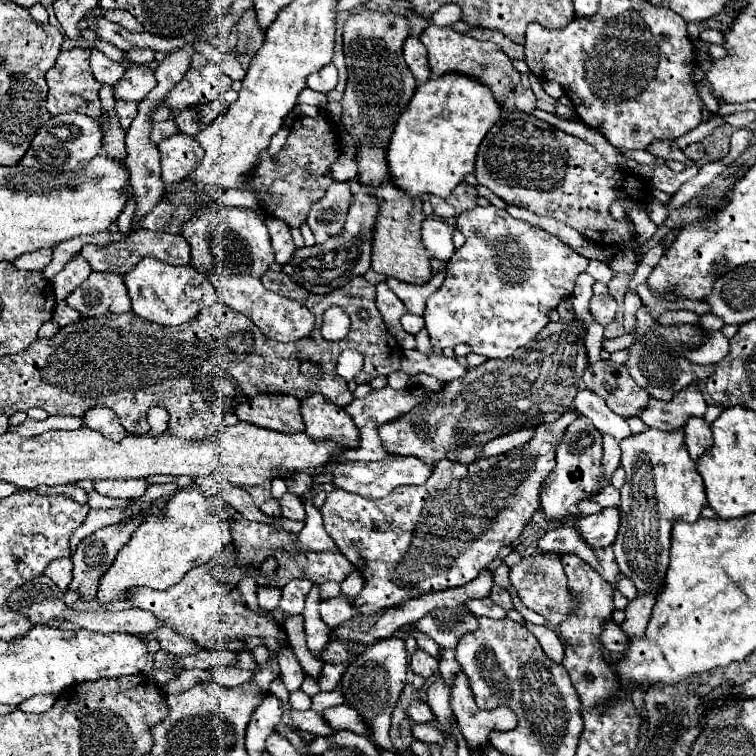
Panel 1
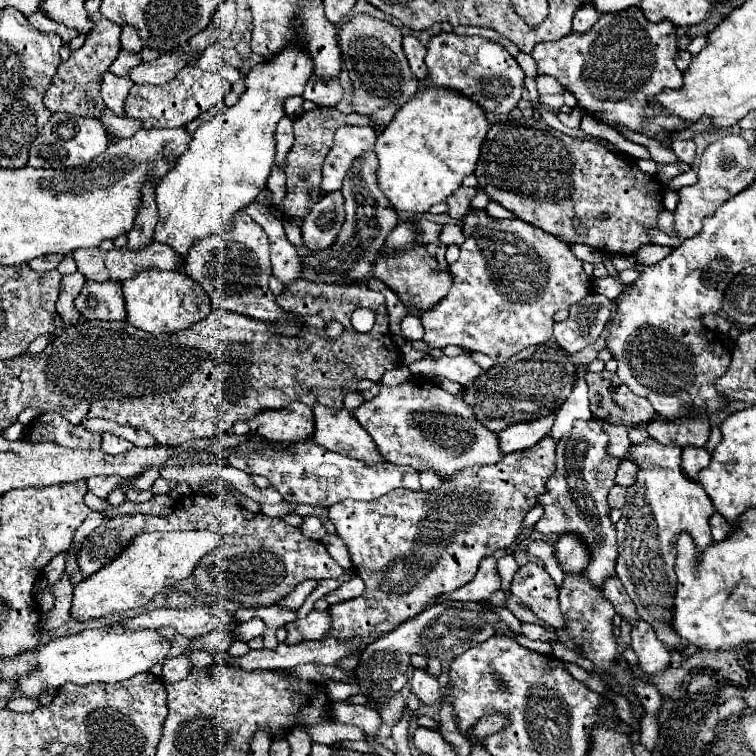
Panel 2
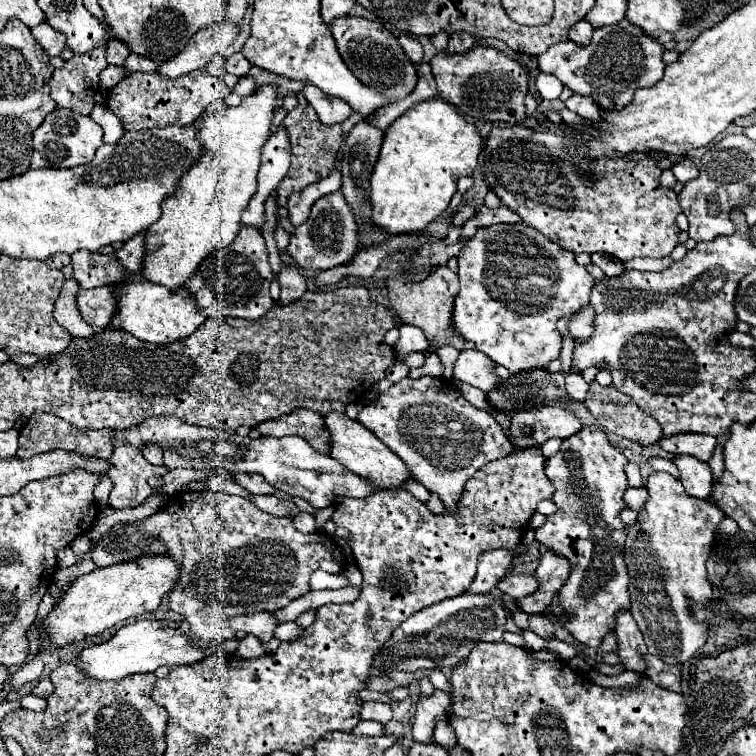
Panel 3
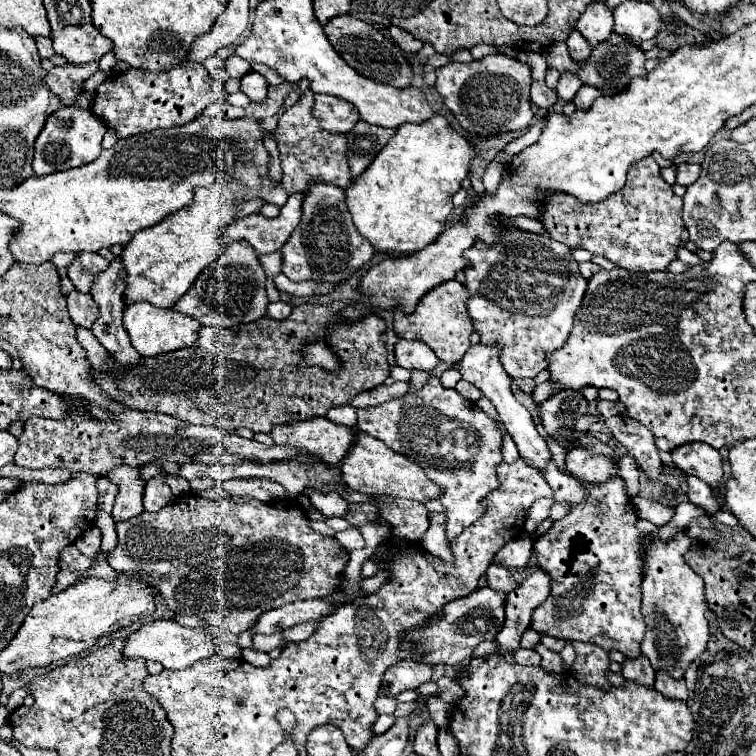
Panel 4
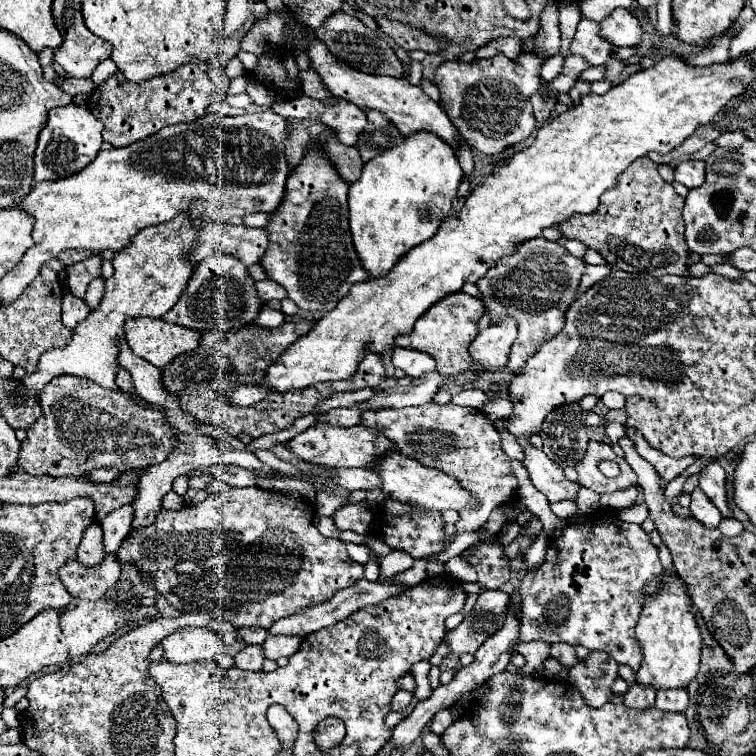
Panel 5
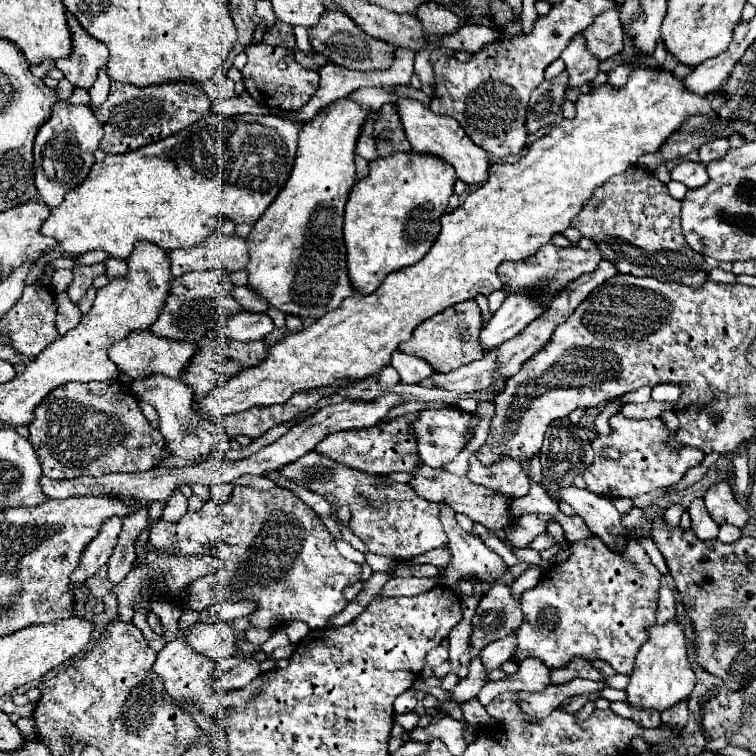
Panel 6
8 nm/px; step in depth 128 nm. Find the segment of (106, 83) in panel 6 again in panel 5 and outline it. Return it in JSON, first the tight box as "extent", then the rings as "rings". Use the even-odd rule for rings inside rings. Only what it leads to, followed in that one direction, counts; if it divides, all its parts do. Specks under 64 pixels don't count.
{"extent":[92,58,116,86],"rings":[[[108,58],[108,60],[104,60],[104,62],[94,70],[92,82],[94,82],[96,86],[100,86],[100,84],[104,84],[104,80],[108,80],[114,72],[116,72],[116,64]]]}

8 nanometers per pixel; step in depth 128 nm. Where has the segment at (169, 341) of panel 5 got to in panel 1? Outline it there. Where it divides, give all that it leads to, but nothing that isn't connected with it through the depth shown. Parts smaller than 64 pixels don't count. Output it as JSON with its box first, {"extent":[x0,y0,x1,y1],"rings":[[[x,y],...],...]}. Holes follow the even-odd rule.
{"extent":[124,256,218,326],"rings":[[[150,256],[140,260],[140,264],[136,264],[136,268],[124,276],[124,284],[132,300],[132,310],[140,318],[160,326],[184,324],[192,320],[202,308],[212,306],[218,300],[212,284],[208,284],[208,280],[192,266],[170,266],[166,262],[152,260]]]}

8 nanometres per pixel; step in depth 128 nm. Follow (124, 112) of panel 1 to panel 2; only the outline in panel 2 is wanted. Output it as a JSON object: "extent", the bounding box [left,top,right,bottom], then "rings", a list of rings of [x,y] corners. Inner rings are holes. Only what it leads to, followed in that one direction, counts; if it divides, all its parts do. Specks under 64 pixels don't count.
{"extent":[100,72,132,116],"rings":[[[106,72],[104,80],[102,80],[102,90],[100,90],[100,96],[102,96],[106,108],[116,112],[118,116],[124,116],[122,106],[124,106],[124,98],[128,96],[130,88],[132,88],[132,80],[128,76],[120,78],[120,76]]]}

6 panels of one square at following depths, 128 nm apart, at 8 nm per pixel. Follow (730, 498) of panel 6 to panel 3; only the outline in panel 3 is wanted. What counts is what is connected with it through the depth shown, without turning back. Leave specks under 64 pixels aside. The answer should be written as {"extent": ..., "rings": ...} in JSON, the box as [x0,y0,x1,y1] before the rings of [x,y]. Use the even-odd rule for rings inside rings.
{"extent":[660,434,716,462],"rings":[[[680,434],[680,436],[662,438],[660,446],[674,456],[690,454],[690,456],[698,458],[700,462],[708,462],[712,458],[714,448],[716,448],[716,438],[714,436],[700,436],[700,434]]]}

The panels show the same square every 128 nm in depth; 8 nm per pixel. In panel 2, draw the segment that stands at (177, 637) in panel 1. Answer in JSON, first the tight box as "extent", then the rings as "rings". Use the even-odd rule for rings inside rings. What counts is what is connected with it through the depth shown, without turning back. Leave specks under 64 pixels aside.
{"extent":[190,650,214,668],"rings":[[[196,650],[190,654],[190,662],[194,668],[204,668],[206,664],[212,664],[214,658],[210,656],[210,652],[204,652],[204,650]]]}

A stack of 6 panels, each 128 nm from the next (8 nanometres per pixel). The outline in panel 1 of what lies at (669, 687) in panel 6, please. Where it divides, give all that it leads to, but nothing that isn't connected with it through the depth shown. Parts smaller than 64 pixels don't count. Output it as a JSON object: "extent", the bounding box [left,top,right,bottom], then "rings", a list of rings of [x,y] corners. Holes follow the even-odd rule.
{"extent":[612,428,708,596],"rings":[[[648,428],[642,434],[622,440],[622,466],[626,470],[626,482],[620,488],[620,528],[612,544],[620,572],[628,576],[638,594],[658,596],[670,554],[670,532],[676,518],[686,522],[696,522],[702,508],[708,506],[704,482],[692,460],[688,460],[688,450],[684,448],[684,430],[660,432]],[[650,474],[654,484],[654,494],[650,496]]]}

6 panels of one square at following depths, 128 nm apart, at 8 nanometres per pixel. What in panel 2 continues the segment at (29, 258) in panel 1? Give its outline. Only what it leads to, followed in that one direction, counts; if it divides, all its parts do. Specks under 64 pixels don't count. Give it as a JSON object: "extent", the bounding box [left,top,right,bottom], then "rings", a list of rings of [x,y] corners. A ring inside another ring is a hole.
{"extent":[28,254,64,272],"rings":[[[50,254],[50,256],[40,256],[36,260],[30,260],[28,266],[34,268],[36,272],[48,272],[48,270],[54,270],[60,262],[62,262],[64,256],[58,256],[58,254]]]}

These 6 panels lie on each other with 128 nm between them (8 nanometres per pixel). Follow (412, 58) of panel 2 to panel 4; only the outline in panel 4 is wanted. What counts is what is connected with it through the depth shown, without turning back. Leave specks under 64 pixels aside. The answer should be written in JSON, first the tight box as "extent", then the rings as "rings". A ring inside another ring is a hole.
{"extent":[388,26,422,54],"rings":[[[390,26],[388,30],[390,30],[392,38],[398,42],[398,46],[400,46],[404,52],[412,52],[412,54],[416,54],[416,52],[422,48],[422,42],[416,40],[410,32],[404,32],[404,30],[398,28],[398,26]]]}

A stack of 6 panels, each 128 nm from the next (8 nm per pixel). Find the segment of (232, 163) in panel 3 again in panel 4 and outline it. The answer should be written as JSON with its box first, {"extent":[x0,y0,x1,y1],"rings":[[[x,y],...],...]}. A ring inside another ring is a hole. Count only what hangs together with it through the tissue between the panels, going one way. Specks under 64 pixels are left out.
{"extent":[120,182,244,308],"rings":[[[216,182],[210,188],[196,188],[194,198],[180,212],[164,218],[152,228],[136,232],[120,254],[126,270],[124,304],[128,306],[146,300],[158,308],[172,308],[198,274],[220,254],[222,246],[216,244],[216,232],[234,220],[234,214],[242,204],[238,200],[228,202],[228,196],[242,194],[244,188],[234,182]],[[136,268],[142,272],[136,272]]]}

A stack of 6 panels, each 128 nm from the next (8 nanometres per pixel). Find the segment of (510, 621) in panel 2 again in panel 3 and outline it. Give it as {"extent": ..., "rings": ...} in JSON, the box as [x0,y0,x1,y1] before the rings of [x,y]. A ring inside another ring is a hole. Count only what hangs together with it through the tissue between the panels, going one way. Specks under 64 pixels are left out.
{"extent":[522,630,546,650],"rings":[[[524,630],[522,636],[524,636],[524,648],[526,650],[544,650],[546,648],[546,640],[540,638],[540,636],[536,636],[534,632]]]}

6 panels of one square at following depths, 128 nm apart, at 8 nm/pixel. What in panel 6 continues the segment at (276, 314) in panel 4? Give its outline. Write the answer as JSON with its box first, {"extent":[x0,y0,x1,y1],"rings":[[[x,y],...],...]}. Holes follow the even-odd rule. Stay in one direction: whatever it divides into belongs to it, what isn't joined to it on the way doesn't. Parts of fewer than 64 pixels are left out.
{"extent":[216,312,274,342],"rings":[[[238,312],[230,320],[226,320],[220,328],[216,328],[216,336],[222,340],[236,340],[236,342],[254,342],[264,340],[274,330],[274,324],[268,314],[260,312]]]}

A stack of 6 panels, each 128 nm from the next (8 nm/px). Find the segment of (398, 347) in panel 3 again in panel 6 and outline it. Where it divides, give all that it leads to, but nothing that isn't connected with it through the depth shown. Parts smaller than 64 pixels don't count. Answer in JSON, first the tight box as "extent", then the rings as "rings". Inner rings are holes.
{"extent":[392,350,434,384],"rings":[[[400,350],[392,354],[392,368],[400,374],[402,384],[420,384],[422,380],[430,378],[434,372],[426,360],[402,354]]]}

